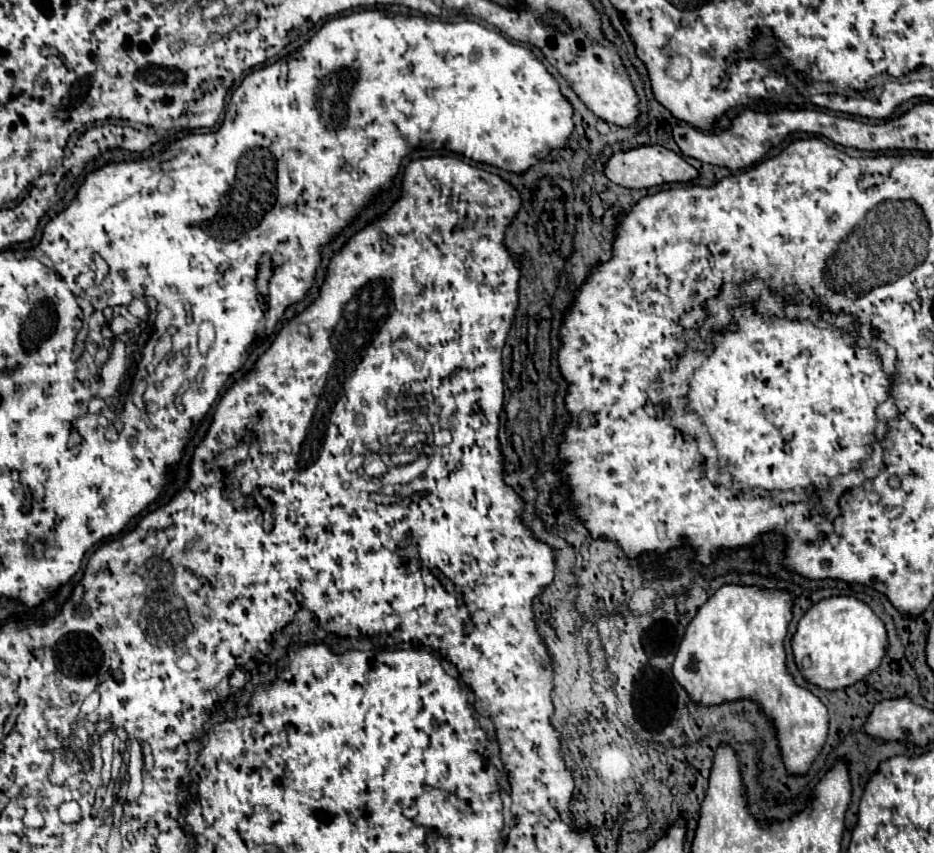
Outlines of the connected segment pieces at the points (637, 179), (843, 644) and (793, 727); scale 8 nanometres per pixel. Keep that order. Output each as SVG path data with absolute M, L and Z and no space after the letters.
M640 145L634 149L626 149L626 151L616 151L612 153L612 157L608 159L606 167L604 167L604 175L628 189L648 189L654 185L662 185L662 183L678 183L678 181L690 181L698 175L698 171L694 167L690 167L680 155L676 155L674 151L664 149L662 145Z
M830 597L812 605L792 635L792 655L802 677L820 689L842 689L872 673L886 653L884 623L856 597Z
M724 585L724 587L720 587L720 589L698 609L696 617L694 617L694 619L690 621L690 625L686 627L686 633L684 633L684 639L682 639L682 643L680 643L680 647L678 647L678 653L676 653L676 661L674 661L672 671L674 671L676 681L678 681L678 683L682 685L682 689L688 693L690 701L696 703L696 705L712 707L712 705L722 705L722 703L726 703L726 701L754 701L754 703L758 705L758 709L760 709L760 713L764 713L766 717L772 719L772 725L774 725L774 729L776 729L776 733L778 733L778 751L780 751L780 759L782 759L782 763L784 763L784 767L786 767L786 773L788 773L788 775L806 775L806 773L810 771L814 759L818 757L818 753L822 751L822 747L824 747L824 743L826 743L826 737L828 737L828 711L826 711L824 703L822 703L818 697L814 697L810 691L798 687L798 685L792 681L792 677L788 675L786 665L784 665L786 653L784 653L782 641L784 641L784 637L786 637L788 621L792 619L792 611L790 611L790 609L792 609L792 601L794 601L792 595L786 595L786 593L780 593L780 591L760 591L758 587L738 587L738 585Z

